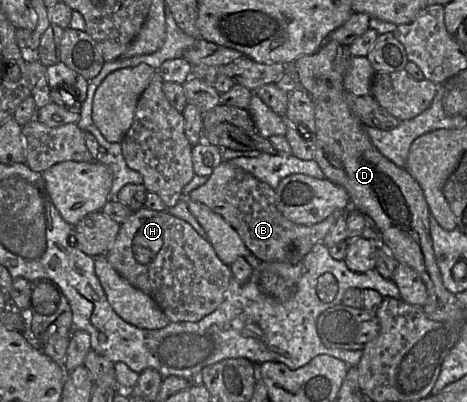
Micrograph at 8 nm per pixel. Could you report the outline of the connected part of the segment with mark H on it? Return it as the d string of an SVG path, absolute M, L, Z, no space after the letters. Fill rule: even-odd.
M145 206L133 211L129 218L120 224L120 230L116 240L106 256L110 264L123 278L135 288L145 292L155 300L170 322L197 322L212 313L223 302L225 292L229 286L231 278L233 277L230 266L220 260L210 242L202 238L189 223L172 215L167 210L155 211L148 209Z

